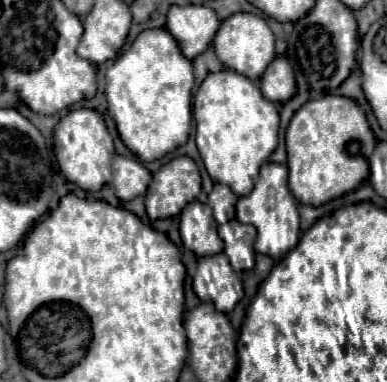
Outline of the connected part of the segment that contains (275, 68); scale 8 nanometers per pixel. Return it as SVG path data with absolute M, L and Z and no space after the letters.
M282 56L274 58L262 76L262 94L270 102L288 102L296 94L296 80L290 62Z

